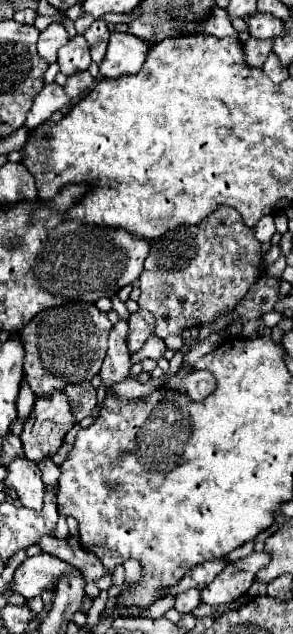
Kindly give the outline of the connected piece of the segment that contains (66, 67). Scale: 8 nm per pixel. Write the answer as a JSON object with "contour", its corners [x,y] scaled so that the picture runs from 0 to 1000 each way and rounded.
{"contour":[[[283,55],[249,58],[229,71],[201,77],[201,93],[195,99],[208,103],[208,115],[256,118],[270,112],[297,112],[311,103],[311,87],[304,87],[304,68],[290,65]]]}

